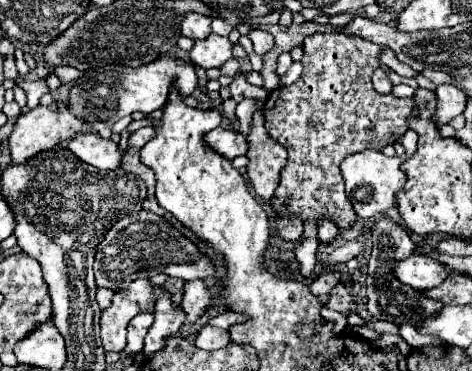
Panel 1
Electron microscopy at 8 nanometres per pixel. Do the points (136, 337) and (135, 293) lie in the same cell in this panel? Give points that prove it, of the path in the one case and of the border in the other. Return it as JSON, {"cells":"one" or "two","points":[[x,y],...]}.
{"cells":"two","points":[[123,352],[125,348],[125,343],[127,341],[127,327],[130,323],[130,320],[132,320],[134,316],[139,315],[140,312],[154,311]]}

